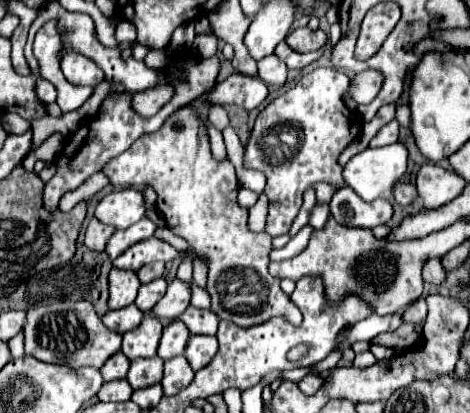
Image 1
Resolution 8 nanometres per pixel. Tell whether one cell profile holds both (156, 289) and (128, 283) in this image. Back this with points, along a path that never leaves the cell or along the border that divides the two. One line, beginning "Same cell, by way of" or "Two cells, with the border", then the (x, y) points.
Two cells, with the border (135, 303), (139, 288), (142, 285)

